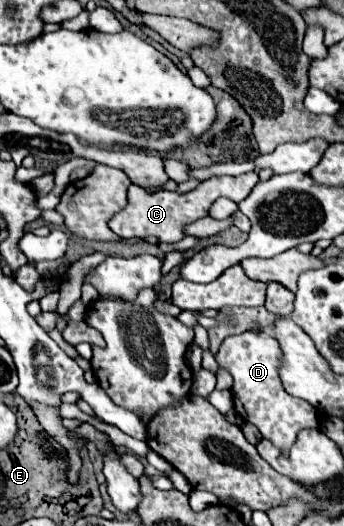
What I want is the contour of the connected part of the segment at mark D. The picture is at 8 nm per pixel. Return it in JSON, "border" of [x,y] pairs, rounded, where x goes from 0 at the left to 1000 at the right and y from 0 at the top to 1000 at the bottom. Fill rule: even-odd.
{"border":[[[706,631],[695,639],[666,639],[642,654],[642,665],[631,673],[631,688],[677,711],[683,730],[677,730],[672,745],[677,745],[677,757],[683,757],[683,779],[701,787],[706,798],[730,802],[765,825],[765,833],[788,837],[823,859],[834,859],[846,852],[869,817],[927,814],[916,776],[898,764],[875,764],[875,757],[846,757],[823,741],[823,730],[817,730],[817,719],[811,719],[811,654],[782,635],[770,635],[770,631]]]}

